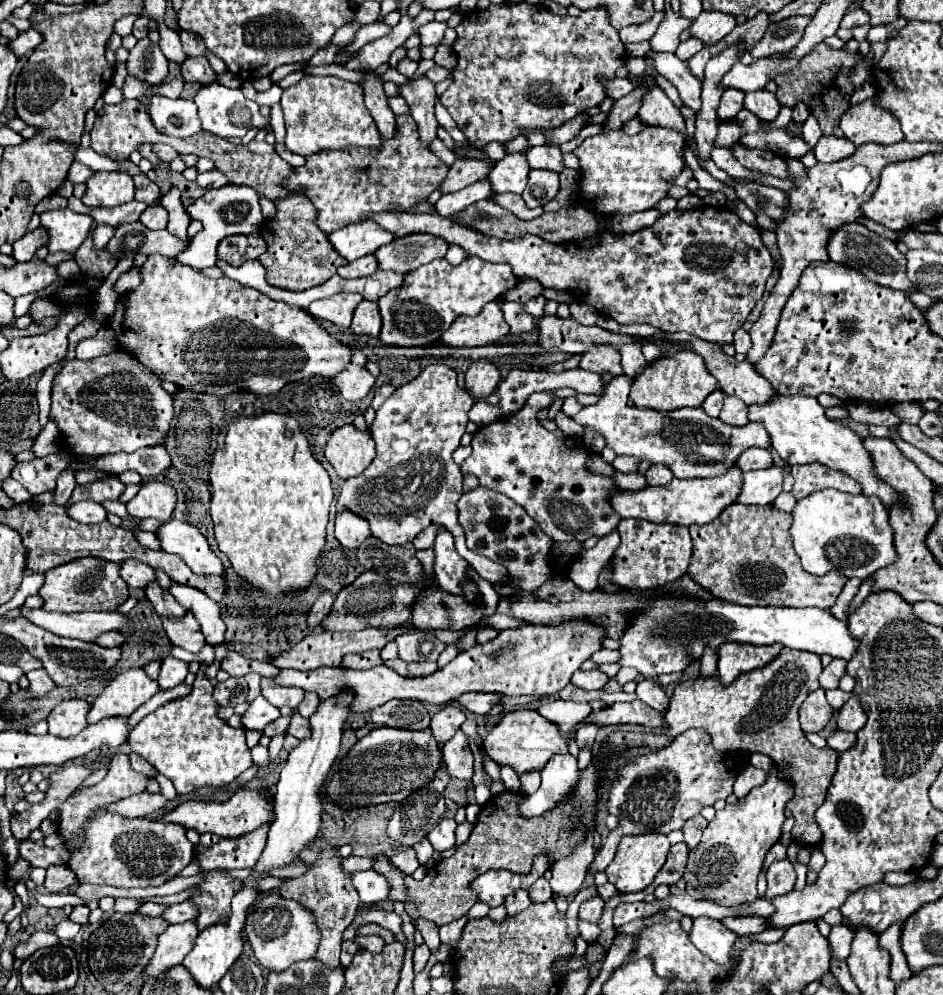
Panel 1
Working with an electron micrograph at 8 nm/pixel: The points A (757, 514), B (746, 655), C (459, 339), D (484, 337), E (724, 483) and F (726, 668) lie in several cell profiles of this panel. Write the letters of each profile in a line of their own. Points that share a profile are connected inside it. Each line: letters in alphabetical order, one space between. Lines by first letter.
A
B F
C D
E

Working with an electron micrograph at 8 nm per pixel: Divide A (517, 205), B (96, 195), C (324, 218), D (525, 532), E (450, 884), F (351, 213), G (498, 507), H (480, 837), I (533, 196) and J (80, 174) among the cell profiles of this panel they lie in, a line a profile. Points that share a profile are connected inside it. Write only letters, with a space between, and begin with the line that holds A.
A
B
C F
D G
E H
I
J

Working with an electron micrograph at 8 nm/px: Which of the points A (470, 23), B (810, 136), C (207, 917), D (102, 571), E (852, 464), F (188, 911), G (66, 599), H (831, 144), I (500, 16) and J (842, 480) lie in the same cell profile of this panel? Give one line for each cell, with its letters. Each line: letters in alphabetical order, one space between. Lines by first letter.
A I
B
C
D G
E
F
H
J

